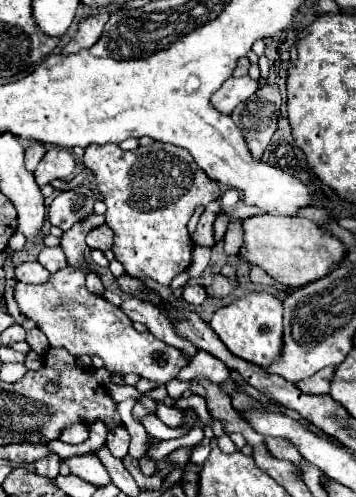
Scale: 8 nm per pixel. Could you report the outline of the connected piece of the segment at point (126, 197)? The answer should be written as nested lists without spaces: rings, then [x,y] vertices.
[[[93,144],[85,148],[83,164],[93,170],[97,188],[105,196],[105,220],[107,226],[115,232],[113,254],[125,266],[125,272],[137,278],[155,280],[159,284],[171,284],[171,280],[185,272],[191,264],[195,244],[187,232],[187,222],[197,206],[207,206],[221,196],[219,184],[209,180],[209,176],[197,168],[195,160],[189,156],[189,152],[185,152],[185,148],[177,148],[173,144],[159,144],[159,150],[155,150],[155,146],[147,148],[147,154],[141,146],[135,150],[121,150],[117,144]]]

